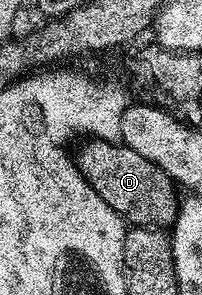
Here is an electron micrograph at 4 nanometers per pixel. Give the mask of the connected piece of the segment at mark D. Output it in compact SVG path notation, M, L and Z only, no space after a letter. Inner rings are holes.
M88 138L79 143L80 151L74 154L82 176L95 186L99 196L118 212L125 223L133 227L168 228L176 221L178 187L170 175L162 172L146 156L138 156L134 148L103 138Z

